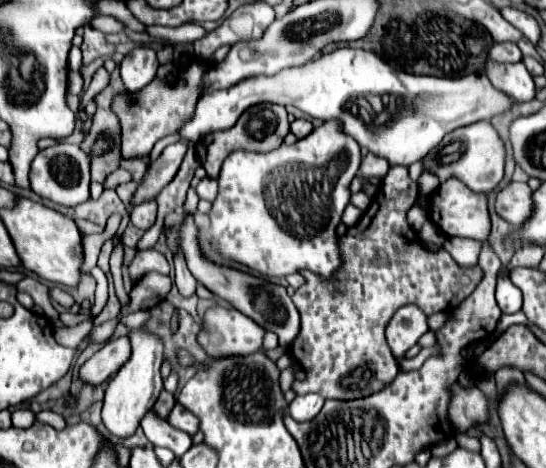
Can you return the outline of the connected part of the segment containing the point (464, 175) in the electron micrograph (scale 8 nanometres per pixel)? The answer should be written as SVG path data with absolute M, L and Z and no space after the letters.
M477 121L477 123L471 123L471 125L465 125L465 127L459 127L459 129L451 131L449 135L443 137L443 141L433 151L429 151L429 155L423 161L411 165L409 167L409 177L413 181L419 179L421 165L425 165L441 181L445 181L449 177L457 177L467 187L471 187L473 191L489 193L503 179L503 171L505 171L505 145L503 145L499 133L493 129L493 125L489 121Z

